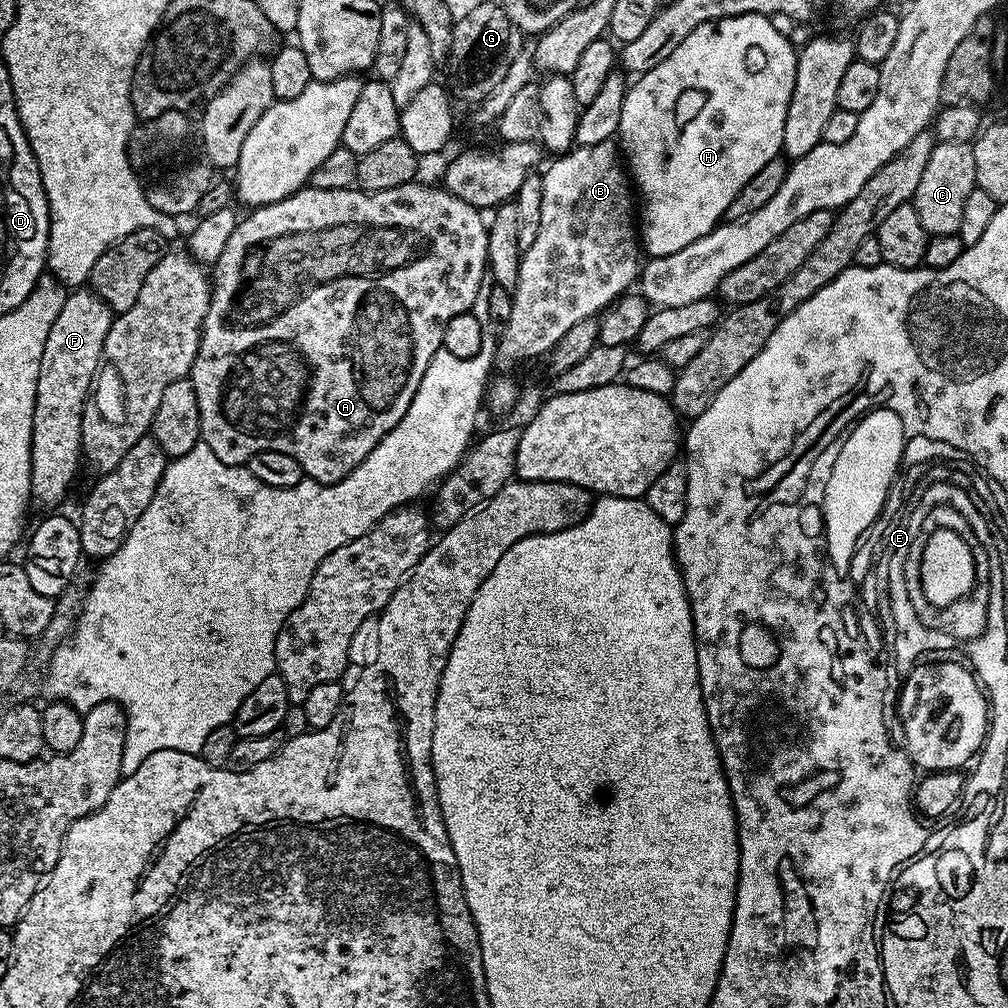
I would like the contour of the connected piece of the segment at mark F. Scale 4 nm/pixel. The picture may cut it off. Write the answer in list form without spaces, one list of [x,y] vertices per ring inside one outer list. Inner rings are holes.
[[[72,290],[65,295],[62,310],[58,310],[50,334],[46,334],[36,387],[30,450],[32,496],[44,504],[58,503],[67,494],[76,467],[81,467],[84,405],[89,403],[90,389],[102,364],[104,339],[113,319],[112,309],[95,292]]]

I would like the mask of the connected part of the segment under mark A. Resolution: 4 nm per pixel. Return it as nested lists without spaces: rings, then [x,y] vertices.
[[[413,182],[406,186],[398,186],[394,190],[378,190],[377,192],[366,192],[355,186],[343,188],[342,190],[322,190],[321,188],[313,188],[305,186],[300,191],[295,192],[292,196],[282,198],[273,204],[261,204],[253,207],[248,217],[241,219],[237,223],[234,234],[230,234],[230,242],[226,242],[226,250],[222,250],[222,254],[216,260],[214,265],[214,275],[211,277],[212,297],[210,298],[210,306],[206,310],[206,318],[204,325],[200,328],[200,345],[198,346],[198,354],[192,363],[190,379],[194,386],[194,394],[198,394],[198,414],[200,415],[200,439],[203,444],[210,446],[210,450],[214,450],[214,454],[218,454],[218,458],[227,464],[247,465],[250,457],[258,454],[262,450],[282,450],[282,454],[290,454],[290,458],[298,461],[298,466],[302,466],[305,477],[309,480],[317,480],[319,484],[336,484],[342,478],[346,478],[352,471],[374,450],[374,446],[383,436],[390,430],[394,430],[394,426],[398,426],[398,422],[402,422],[402,418],[406,414],[406,410],[410,410],[410,402],[414,402],[414,394],[418,390],[418,386],[422,382],[422,374],[426,374],[426,366],[430,366],[430,358],[434,358],[434,354],[440,349],[444,342],[444,331],[450,322],[450,318],[454,318],[458,314],[469,311],[472,307],[477,294],[481,292],[481,284],[486,277],[486,269],[488,266],[488,226],[481,209],[470,206],[466,202],[462,202],[462,198],[458,198],[453,192],[448,192],[443,186],[436,188],[427,188],[421,182]]]

